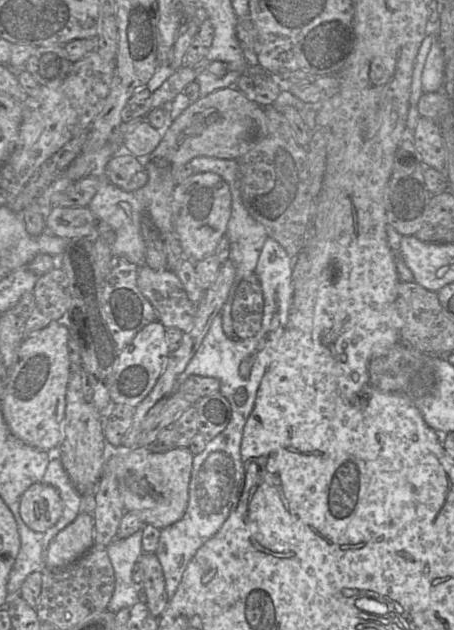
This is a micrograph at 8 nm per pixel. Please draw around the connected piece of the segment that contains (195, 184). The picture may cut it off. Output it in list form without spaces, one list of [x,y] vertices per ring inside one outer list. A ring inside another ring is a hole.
[[[194,173],[175,186],[171,208],[173,233],[181,243],[183,257],[196,263],[214,255],[219,241],[225,236],[231,216],[231,193],[228,184],[215,173]]]

